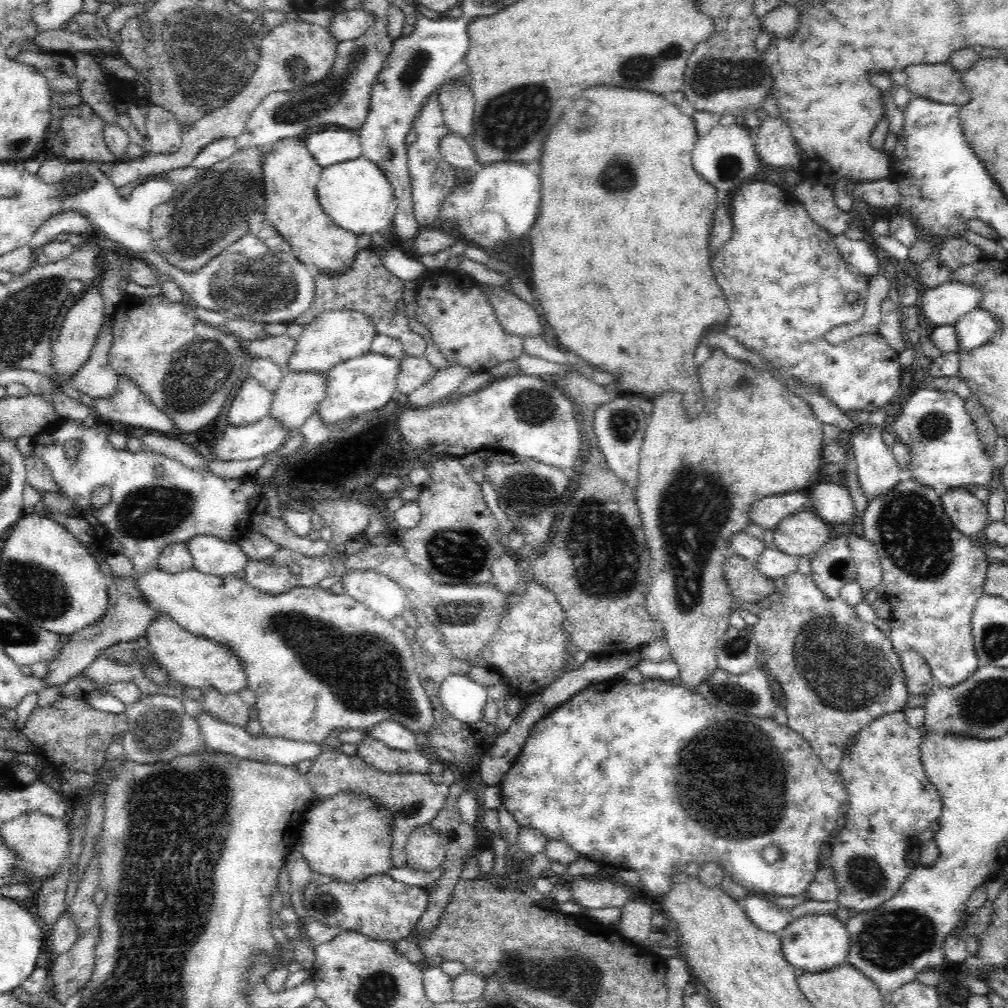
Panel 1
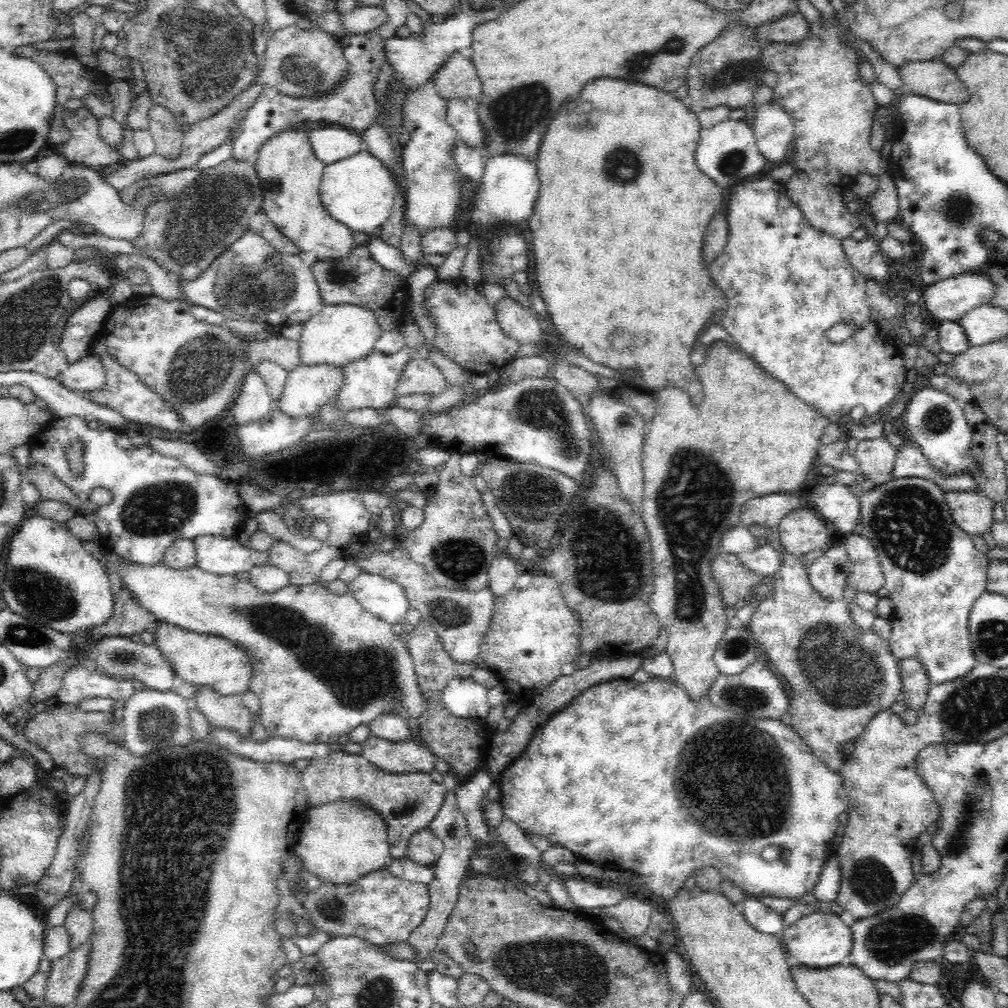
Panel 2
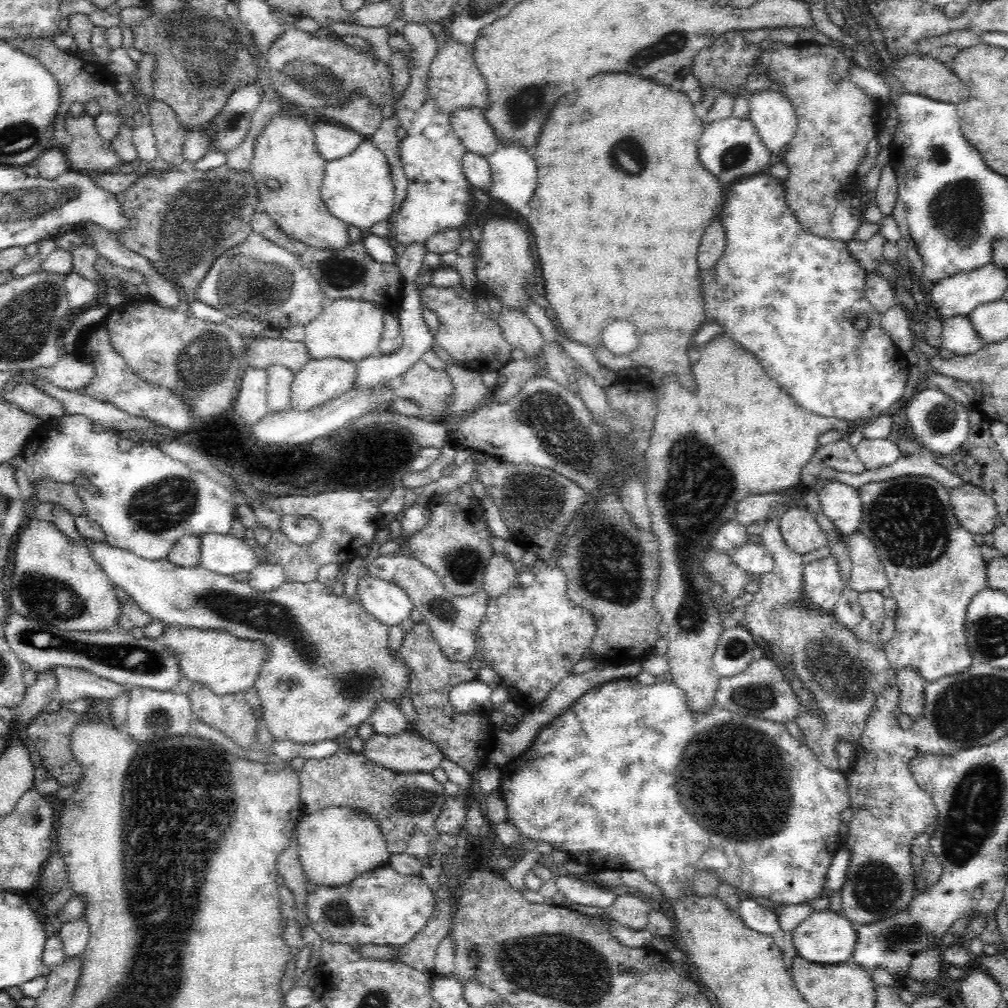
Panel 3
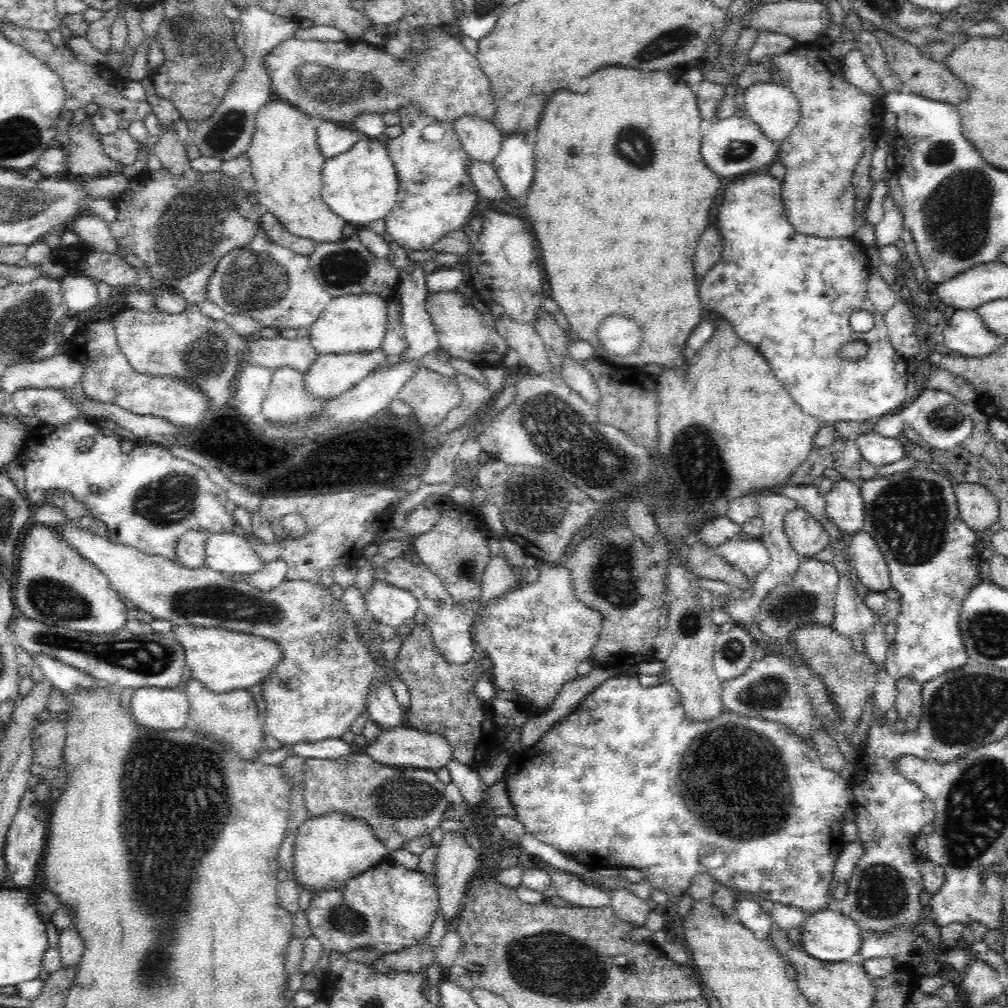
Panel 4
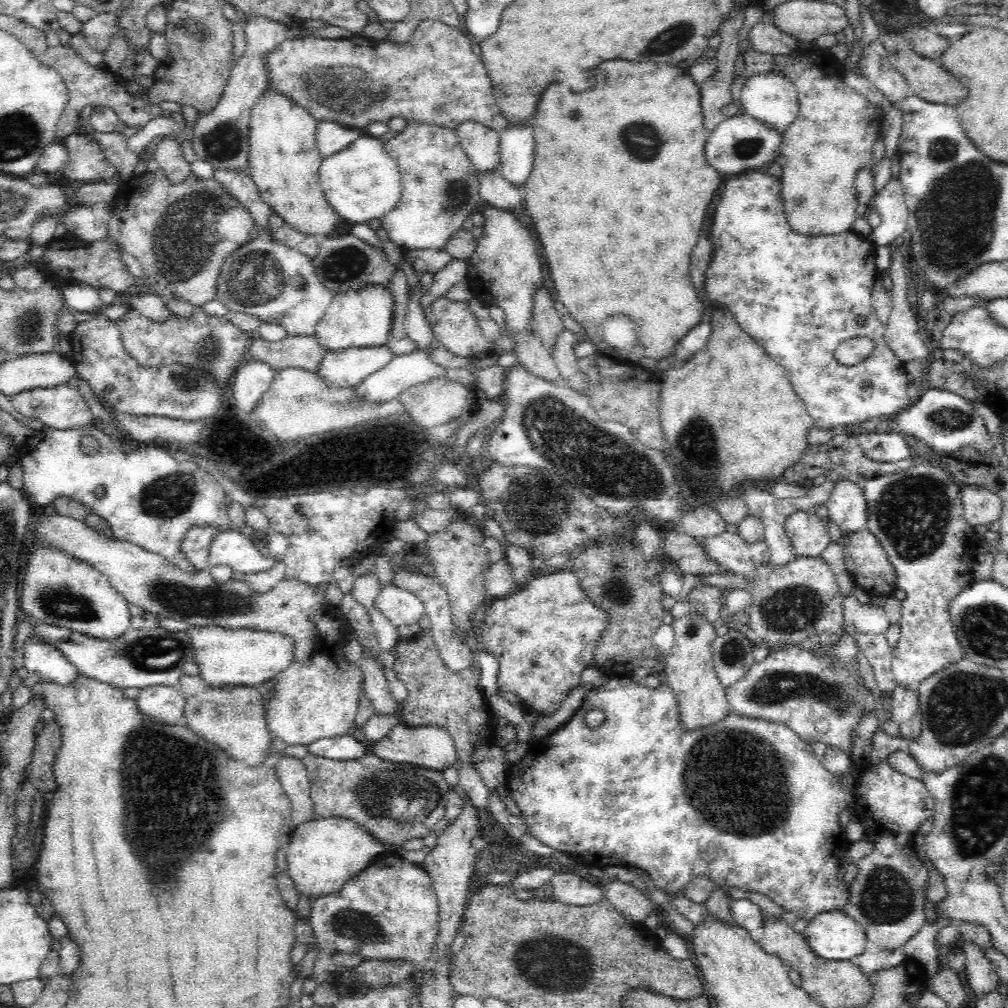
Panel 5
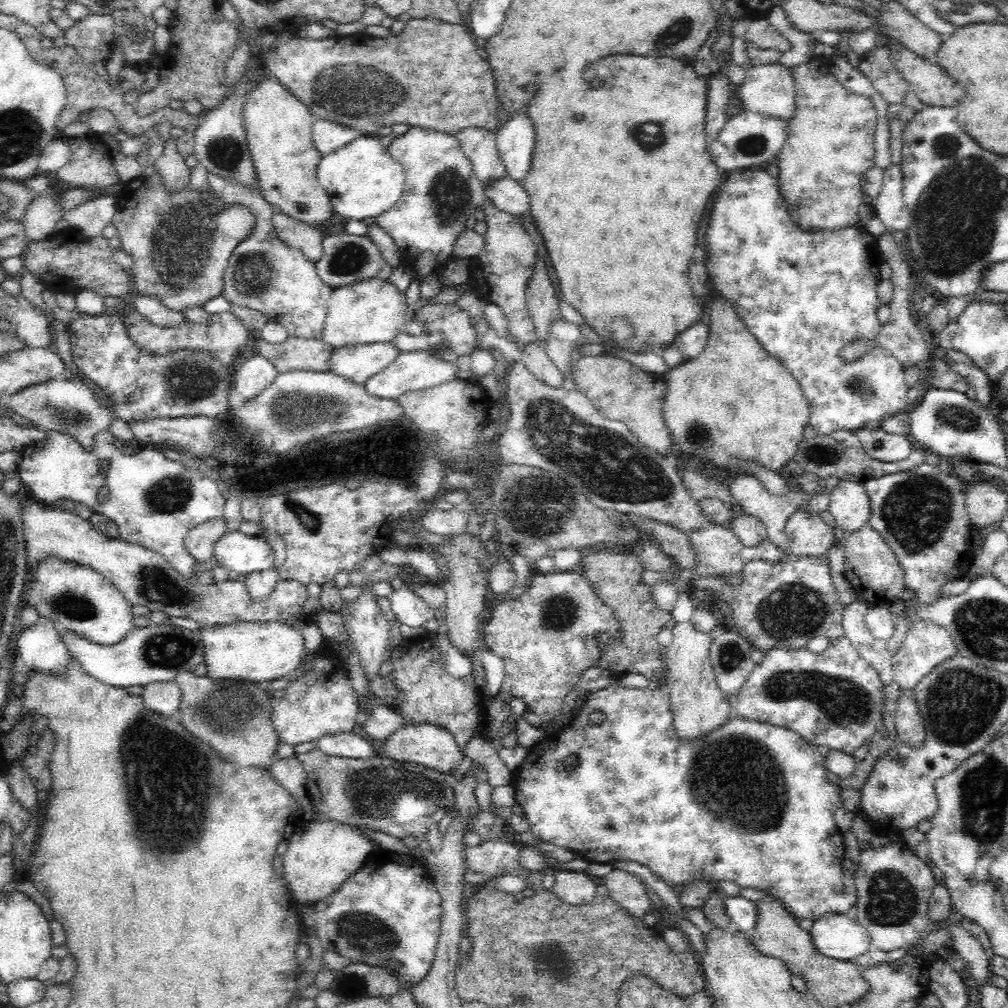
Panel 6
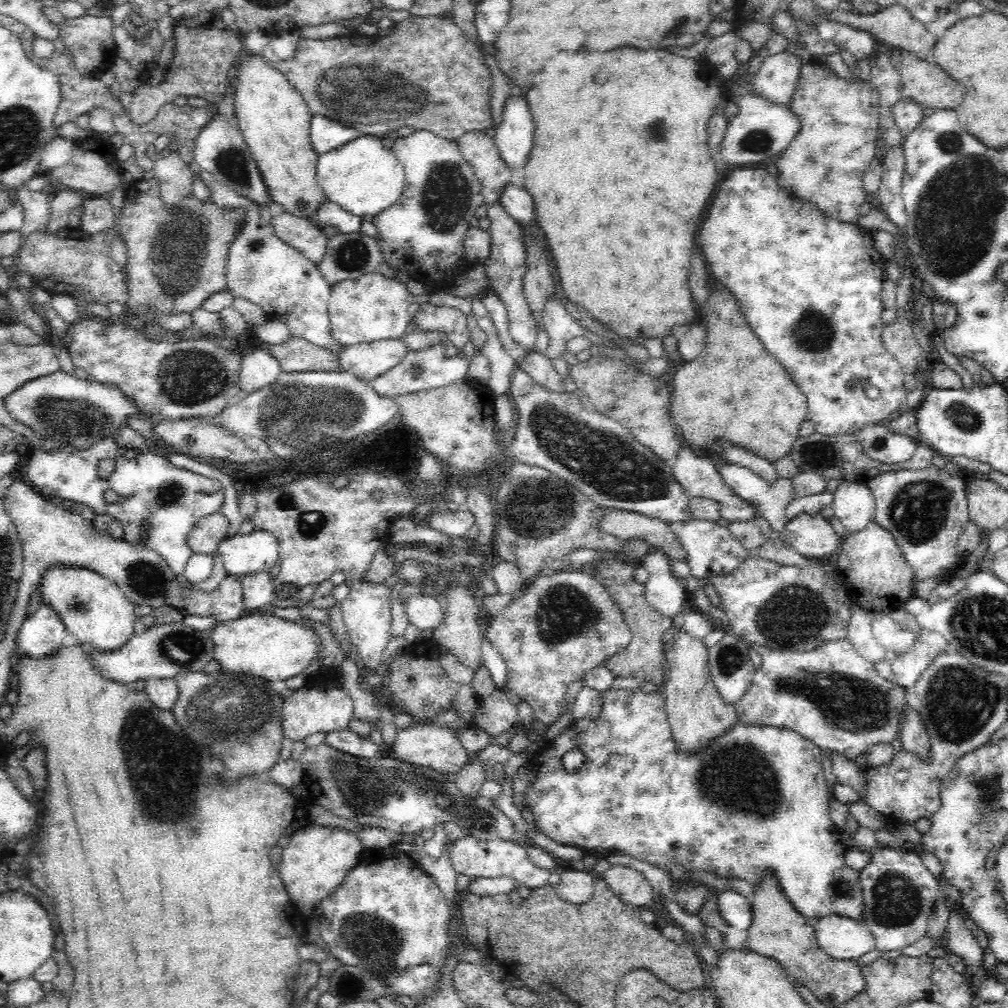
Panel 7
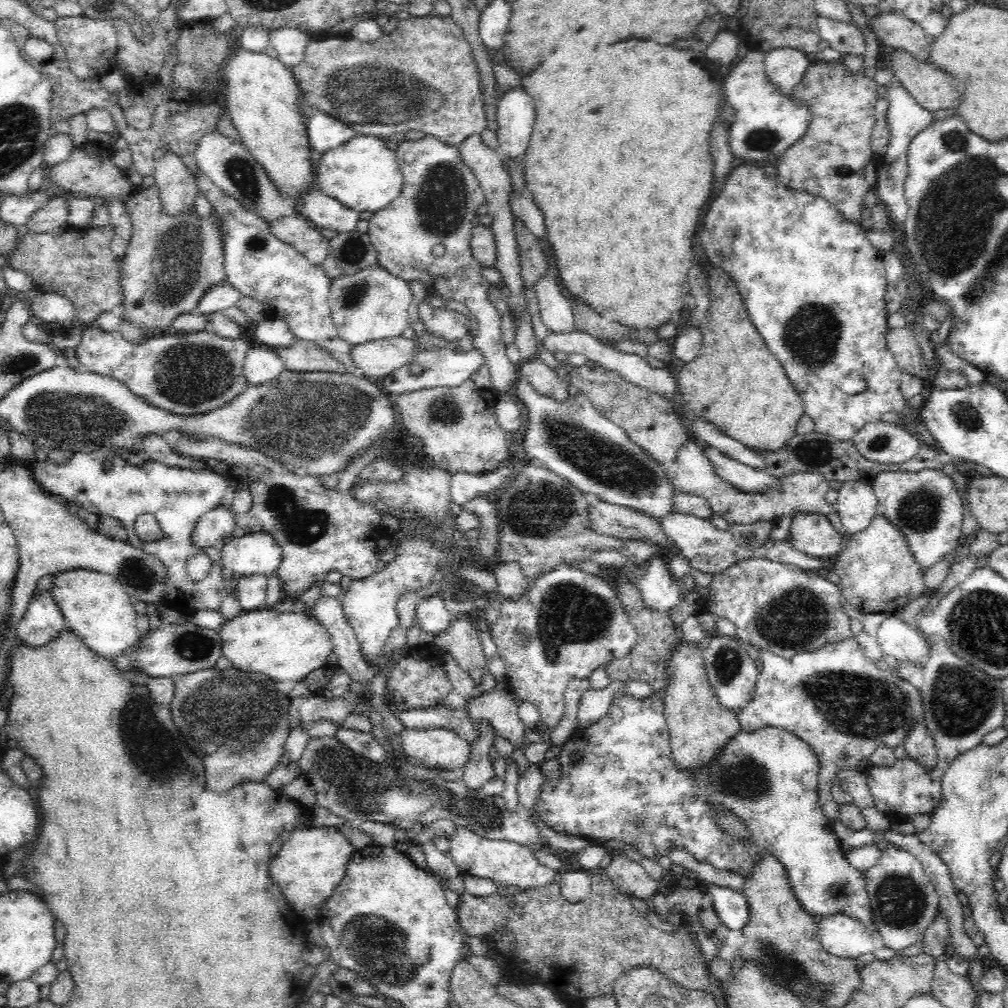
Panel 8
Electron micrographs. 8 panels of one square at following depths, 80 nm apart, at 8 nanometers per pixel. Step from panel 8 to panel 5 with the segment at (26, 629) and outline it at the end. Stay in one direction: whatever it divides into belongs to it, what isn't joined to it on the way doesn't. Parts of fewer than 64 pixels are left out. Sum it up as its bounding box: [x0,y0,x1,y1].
[22,636,79,685]

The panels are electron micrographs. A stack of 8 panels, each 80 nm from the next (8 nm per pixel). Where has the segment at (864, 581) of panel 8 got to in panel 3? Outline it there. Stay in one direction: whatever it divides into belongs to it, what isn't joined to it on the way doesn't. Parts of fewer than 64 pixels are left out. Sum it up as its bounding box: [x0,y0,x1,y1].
[845,532,889,593]

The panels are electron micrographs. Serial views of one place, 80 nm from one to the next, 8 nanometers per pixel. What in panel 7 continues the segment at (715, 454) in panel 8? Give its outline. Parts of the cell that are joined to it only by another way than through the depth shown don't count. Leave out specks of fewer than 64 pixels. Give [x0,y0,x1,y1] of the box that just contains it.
[712,455,792,539]

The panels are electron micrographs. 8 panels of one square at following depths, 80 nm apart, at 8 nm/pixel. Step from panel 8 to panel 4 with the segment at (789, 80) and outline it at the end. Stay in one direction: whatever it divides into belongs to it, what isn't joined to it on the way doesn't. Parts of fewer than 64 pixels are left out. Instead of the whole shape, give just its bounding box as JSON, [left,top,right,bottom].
[741,80,799,143]

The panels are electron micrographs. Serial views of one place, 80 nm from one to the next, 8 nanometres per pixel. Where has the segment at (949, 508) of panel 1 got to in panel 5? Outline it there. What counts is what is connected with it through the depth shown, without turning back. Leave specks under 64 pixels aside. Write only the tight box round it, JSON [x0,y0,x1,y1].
[961,485,1001,527]

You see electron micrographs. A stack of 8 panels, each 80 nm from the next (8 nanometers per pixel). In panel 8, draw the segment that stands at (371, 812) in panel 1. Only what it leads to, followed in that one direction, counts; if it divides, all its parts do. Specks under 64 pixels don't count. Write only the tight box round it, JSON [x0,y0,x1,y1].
[268,827,355,923]

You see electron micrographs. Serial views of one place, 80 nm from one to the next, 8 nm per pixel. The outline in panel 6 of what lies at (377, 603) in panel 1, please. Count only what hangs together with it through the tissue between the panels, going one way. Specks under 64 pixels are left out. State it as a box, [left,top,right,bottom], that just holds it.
[390,586,438,627]

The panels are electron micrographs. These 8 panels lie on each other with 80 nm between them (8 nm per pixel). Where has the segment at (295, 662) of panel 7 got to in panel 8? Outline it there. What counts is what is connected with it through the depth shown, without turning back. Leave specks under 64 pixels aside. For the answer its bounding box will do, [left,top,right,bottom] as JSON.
[219,608,336,682]

